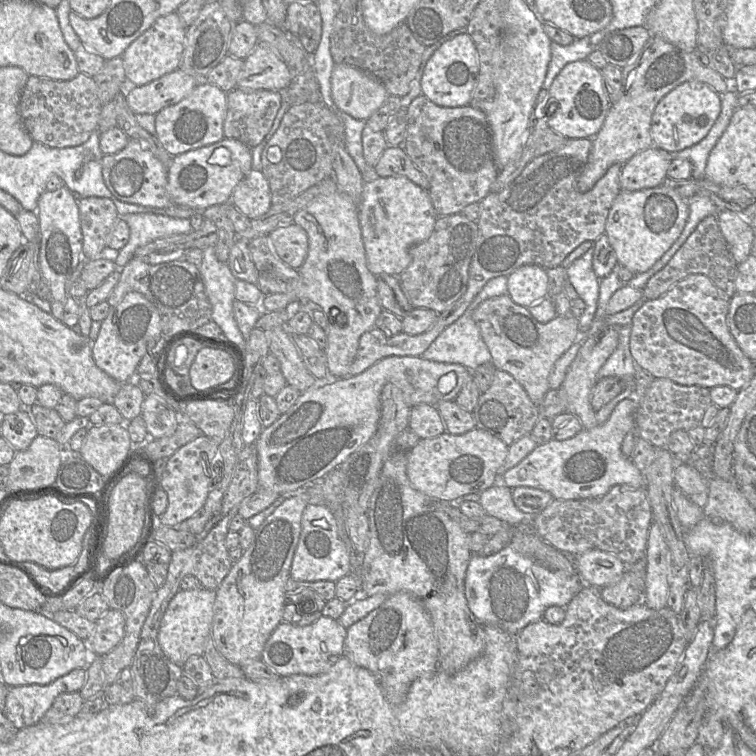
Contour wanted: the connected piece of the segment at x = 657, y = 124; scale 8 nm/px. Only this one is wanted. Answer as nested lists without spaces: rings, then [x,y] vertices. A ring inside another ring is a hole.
[[[685,81],[667,93],[654,109],[650,127],[653,146],[672,153],[697,144],[708,134],[720,112],[719,93],[704,82]]]

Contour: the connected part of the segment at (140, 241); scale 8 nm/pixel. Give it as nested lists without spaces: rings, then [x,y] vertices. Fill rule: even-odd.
[[[129,213],[119,216],[130,228],[127,244],[117,252],[109,254],[117,268],[122,268],[134,256],[136,249],[157,239],[176,234],[190,233],[190,220],[155,213]]]

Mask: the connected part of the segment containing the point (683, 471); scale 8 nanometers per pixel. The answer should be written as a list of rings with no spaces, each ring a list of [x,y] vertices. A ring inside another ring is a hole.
[[[678,464],[674,471],[674,482],[692,502],[704,510],[709,496],[708,483],[693,465]]]

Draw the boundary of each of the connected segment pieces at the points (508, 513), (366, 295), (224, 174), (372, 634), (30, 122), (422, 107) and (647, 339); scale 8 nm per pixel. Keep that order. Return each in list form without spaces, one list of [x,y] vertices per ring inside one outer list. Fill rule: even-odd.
[[[498,482],[480,493],[480,505],[486,514],[510,525],[531,526],[531,518],[520,511],[512,498],[512,489]]]
[[[337,191],[330,195],[314,198],[295,214],[293,222],[306,231],[309,243],[307,257],[303,265],[298,269],[300,281],[296,289],[291,293],[271,294],[262,297],[260,307],[265,312],[273,312],[285,309],[293,301],[313,302],[319,305],[329,322],[326,331],[327,345],[325,348],[328,374],[331,378],[346,378],[356,357],[361,335],[375,327],[375,321],[383,310],[377,291],[377,277],[367,268],[358,206],[346,194]],[[338,309],[347,318],[347,324],[344,327],[340,327],[335,323],[334,318],[340,313]]]
[[[224,137],[218,142],[189,150],[172,157],[171,163],[168,167],[168,194],[173,200],[174,204],[179,206],[187,206],[201,212],[209,206],[231,202],[231,195],[237,183],[252,170],[252,153],[251,148],[240,140]],[[218,147],[225,147],[230,152],[230,162],[226,165],[211,164],[208,159],[212,152]]]
[[[406,592],[389,596],[378,608],[347,628],[344,655],[376,677],[385,699],[394,707],[403,703],[415,679],[438,670],[439,649],[430,615],[417,598]]]
[[[81,72],[66,81],[29,75],[19,101],[20,115],[32,139],[54,148],[86,142],[98,128],[102,107],[94,78]]]
[[[423,94],[417,96],[407,108],[406,136],[402,147],[426,176],[429,195],[438,217],[458,214],[469,204],[480,202],[490,193],[491,185],[499,174],[491,126],[484,111],[471,105],[441,107]]]
[[[692,274],[677,282],[666,294],[655,300],[643,300],[642,306],[634,314],[631,324],[631,337],[630,337],[630,351],[638,366],[649,373],[655,378],[667,378],[678,384],[692,386],[698,385],[705,388],[714,388],[717,386],[727,386],[736,391],[740,391],[753,379],[754,372],[752,368],[752,361],[740,349],[735,339],[733,338],[729,327],[727,325],[727,314],[729,311],[729,301],[720,297],[719,291],[714,283],[705,275]]]

